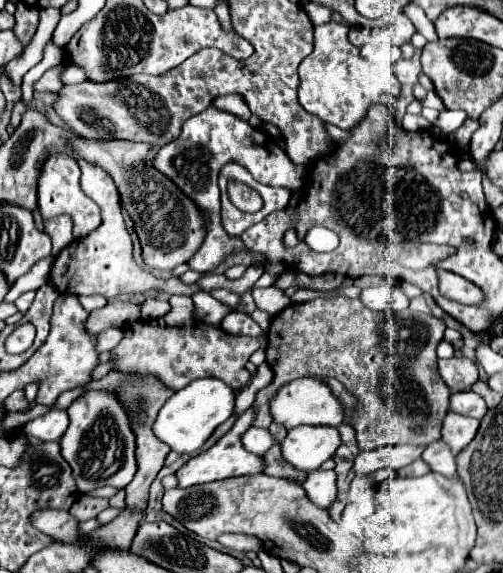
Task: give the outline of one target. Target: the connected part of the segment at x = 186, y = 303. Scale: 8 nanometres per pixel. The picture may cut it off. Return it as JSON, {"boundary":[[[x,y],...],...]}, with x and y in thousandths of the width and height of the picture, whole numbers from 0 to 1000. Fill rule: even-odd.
{"boundary":[[[344,515],[336,529],[336,550],[316,557],[280,557],[249,574],[252,585],[225,609],[225,630],[233,634],[229,644],[312,654],[344,682],[400,658],[431,658],[471,682],[483,679],[499,661],[495,647],[487,644],[487,634],[495,630],[499,616],[531,606],[527,585],[519,592],[459,588],[439,574],[384,560],[380,518]]]}

